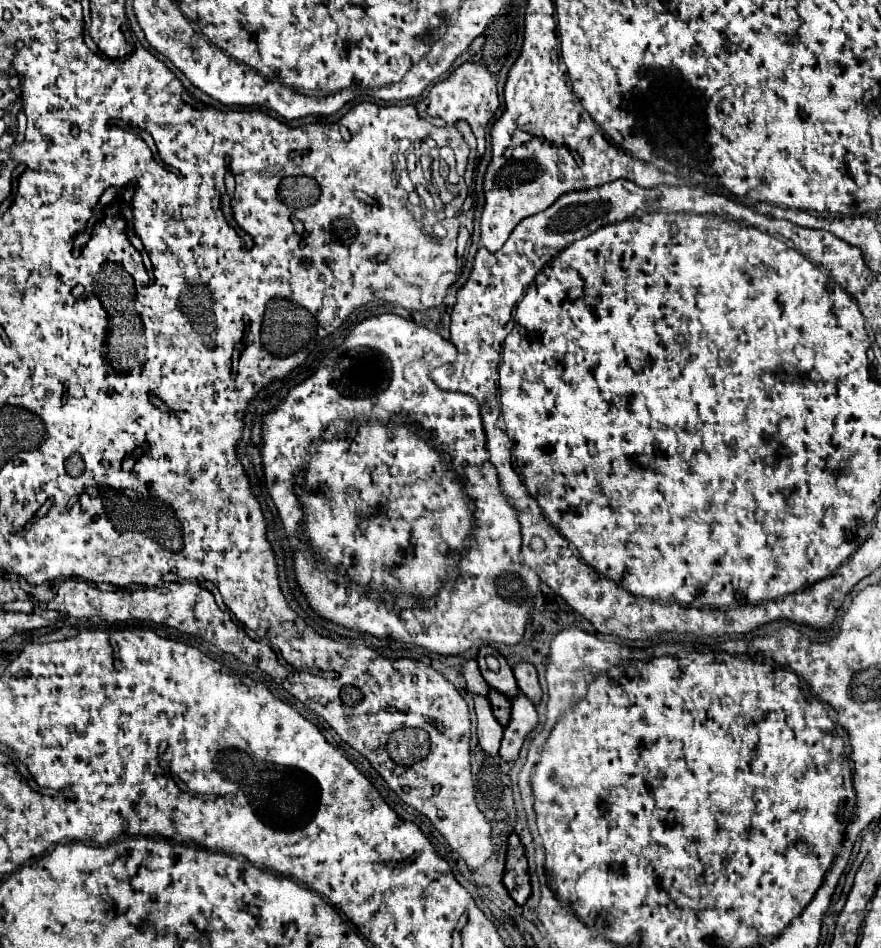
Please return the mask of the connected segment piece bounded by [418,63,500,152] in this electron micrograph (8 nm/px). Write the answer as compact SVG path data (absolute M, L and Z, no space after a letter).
M462 63L462 65L460 65L448 79L436 83L436 85L430 89L430 95L424 97L424 99L418 103L418 109L422 109L424 113L428 113L428 116L440 117L440 119L444 119L446 123L451 123L451 146L466 146L470 152L470 148L462 134L454 127L454 121L458 121L458 119L466 121L466 123L470 125L472 133L476 135L478 145L482 147L482 143L484 143L484 135L486 135L486 125L488 125L488 121L494 117L498 105L500 105L500 101L498 101L498 91L496 91L496 79L490 75L490 71L488 71L484 65L478 65L478 63Z

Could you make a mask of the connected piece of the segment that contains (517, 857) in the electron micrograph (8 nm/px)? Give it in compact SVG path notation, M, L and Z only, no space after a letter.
M518 835L508 837L508 853L506 853L506 869L504 869L504 885L516 905L524 905L530 897L530 877L528 863L524 857L524 847Z

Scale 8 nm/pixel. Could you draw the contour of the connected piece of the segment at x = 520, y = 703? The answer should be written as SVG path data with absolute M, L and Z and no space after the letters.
M518 693L512 699L510 723L504 727L504 737L502 737L502 745L500 745L502 759L514 761L518 757L526 735L536 727L536 723L538 723L538 715L536 715L534 703L526 695Z

